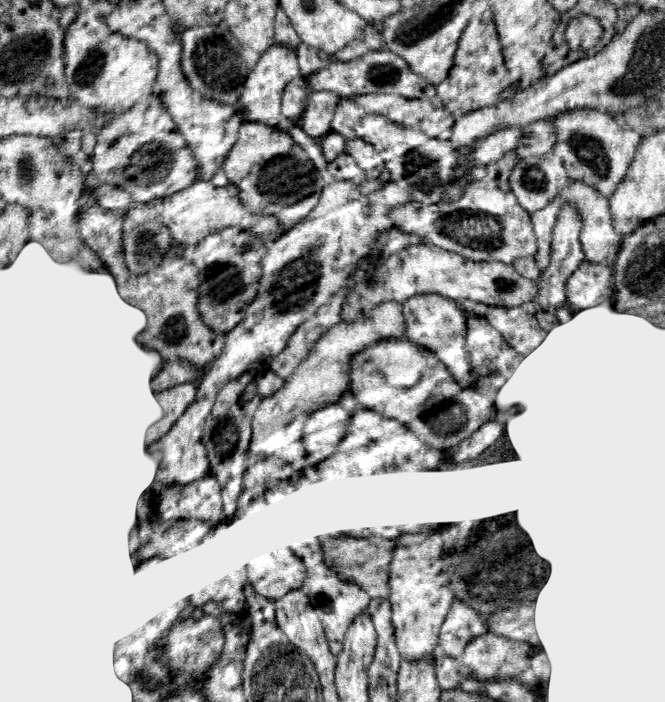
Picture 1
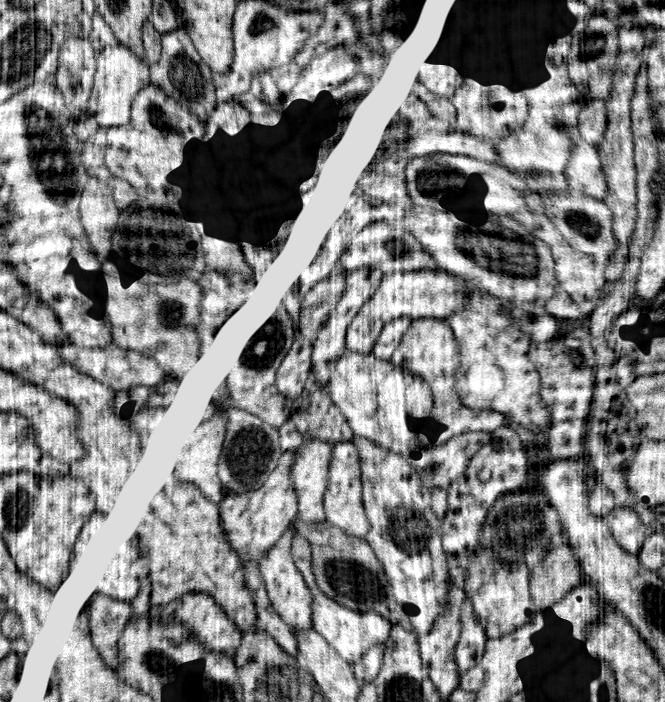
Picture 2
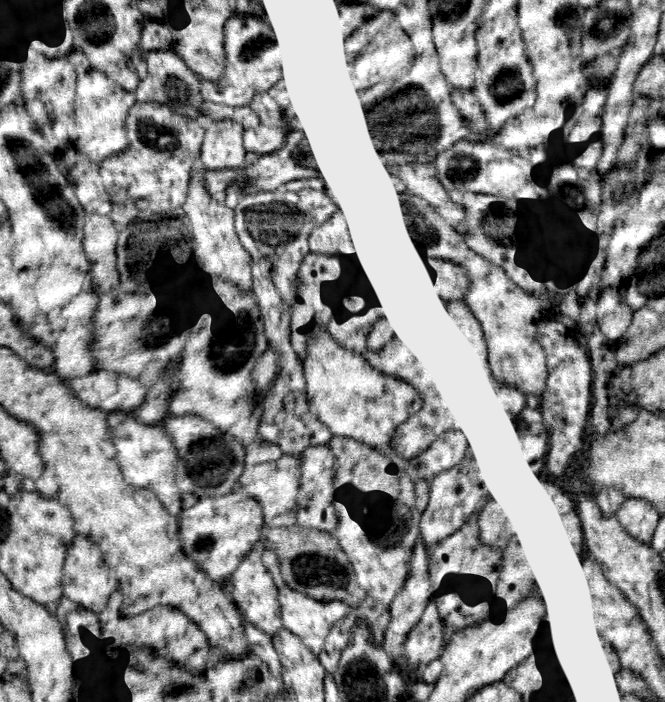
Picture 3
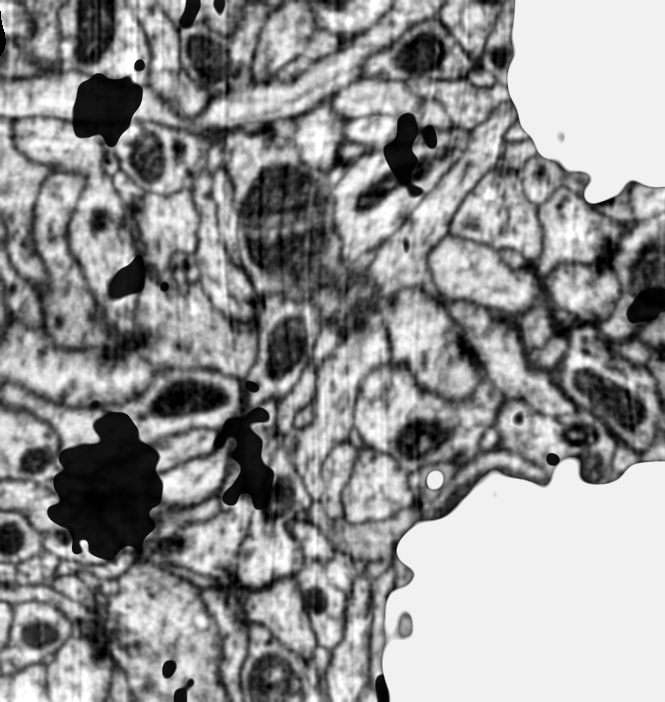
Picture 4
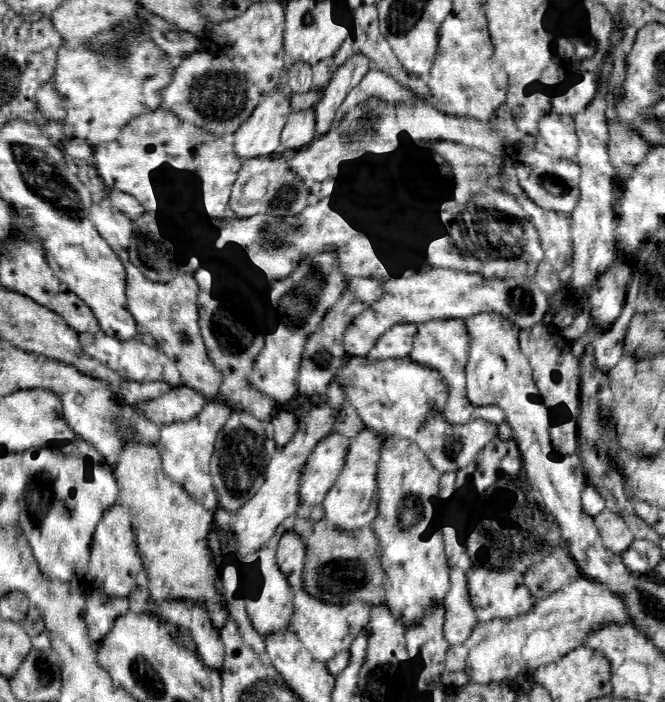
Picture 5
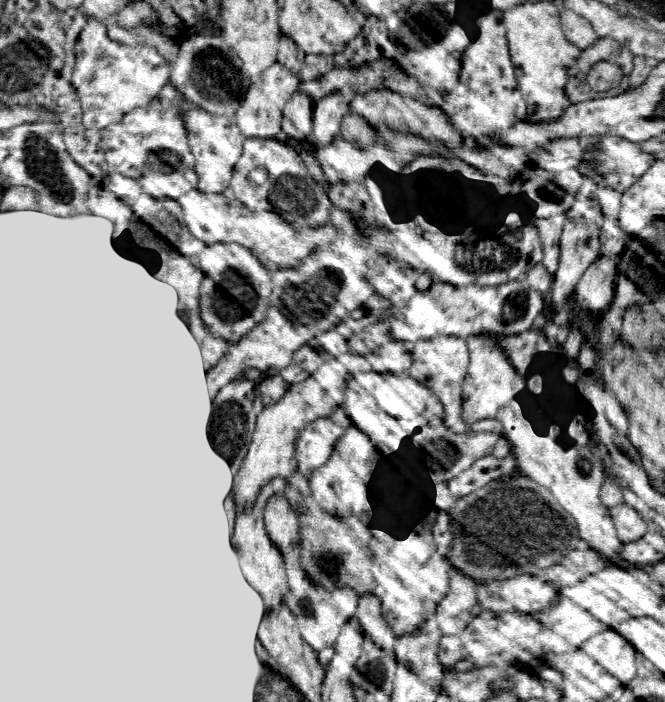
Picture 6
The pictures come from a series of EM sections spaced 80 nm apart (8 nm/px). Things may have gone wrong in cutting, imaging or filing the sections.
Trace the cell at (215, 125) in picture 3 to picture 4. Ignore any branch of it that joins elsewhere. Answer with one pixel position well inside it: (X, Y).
(290, 23)

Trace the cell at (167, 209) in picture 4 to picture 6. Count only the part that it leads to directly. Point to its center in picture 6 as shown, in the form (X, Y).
(275, 242)

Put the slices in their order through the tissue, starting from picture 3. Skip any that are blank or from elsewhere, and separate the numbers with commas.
3, 2, 5, 6, 1, 4

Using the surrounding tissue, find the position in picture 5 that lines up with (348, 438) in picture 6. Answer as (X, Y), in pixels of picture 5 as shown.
(364, 444)

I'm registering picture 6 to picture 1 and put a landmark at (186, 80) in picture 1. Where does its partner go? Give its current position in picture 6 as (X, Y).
(186, 89)

